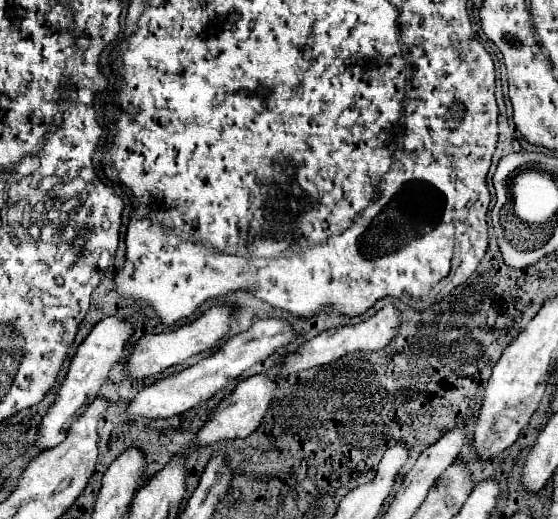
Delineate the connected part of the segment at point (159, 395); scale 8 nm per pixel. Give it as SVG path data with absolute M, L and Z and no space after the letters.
M280 318L258 320L246 332L240 332L240 334L228 338L208 358L196 362L194 366L188 366L186 370L182 370L178 374L160 378L154 384L144 386L132 398L132 402L128 402L128 408L126 408L128 420L136 420L136 418L154 420L154 418L170 418L170 416L184 414L186 410L198 406L202 400L208 400L216 392L228 388L244 370L248 370L250 366L262 362L264 358L268 358L276 348L286 346L294 336L296 336L296 330L286 320L280 320Z

